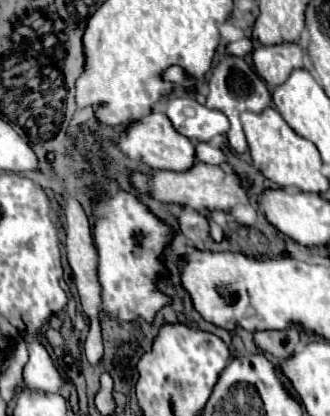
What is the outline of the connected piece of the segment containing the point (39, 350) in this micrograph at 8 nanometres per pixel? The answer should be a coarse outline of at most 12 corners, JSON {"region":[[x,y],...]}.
{"region":[[30,339],[26,387],[58,393],[66,379],[48,349]]}

